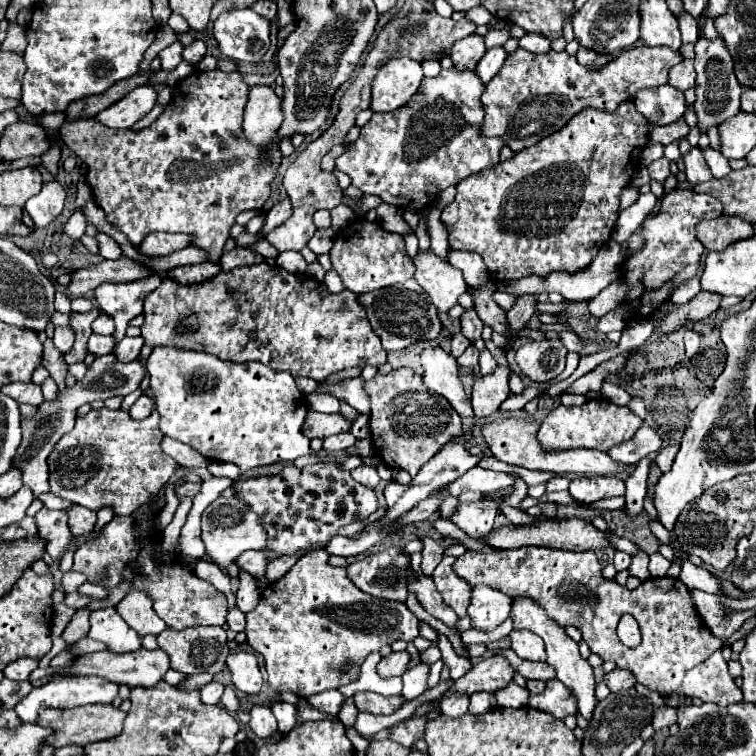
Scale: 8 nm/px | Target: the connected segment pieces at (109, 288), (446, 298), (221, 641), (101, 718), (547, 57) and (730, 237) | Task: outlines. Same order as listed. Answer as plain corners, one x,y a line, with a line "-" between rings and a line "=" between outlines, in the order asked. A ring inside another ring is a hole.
146,277
138,279
138,283
122,283
122,285
102,283
102,287
94,289
100,309
114,319
113,337
116,342
124,339
128,321
142,313
144,297
160,285
160,279
162,277
=
418,253
414,259
414,279
430,295
438,313
448,313
462,293
468,291
464,277
458,269
446,265
440,257
430,253
=
194,627
194,629
164,629
158,635
158,645
162,651
168,653
170,665
176,671
182,671
186,675
192,673
218,673
226,667
226,657
230,653
230,647
226,643
226,631
222,627
=
96,703
96,705
74,707
74,709
44,709
40,713
42,727
54,729
52,739
48,739
48,743
54,745
54,747
58,747
58,745
90,745
90,743
96,743
96,741
112,739
114,735
120,733
122,721
124,721
124,713
120,711
120,707
114,707
110,703
108,705
=
522,47
512,51
502,65
502,71
486,85
482,103
486,107
482,133
502,137
512,151
536,145
540,139
560,131
570,117
584,109
616,111
622,103
634,101
634,95
648,87
668,83
668,71
682,61
682,55
670,47
632,47
622,51
610,63
590,69
576,61
566,51
530,53
=
718,217
710,221
702,221
696,227
698,241
706,247
706,251
724,251
728,245
748,239
754,235
754,225
734,217

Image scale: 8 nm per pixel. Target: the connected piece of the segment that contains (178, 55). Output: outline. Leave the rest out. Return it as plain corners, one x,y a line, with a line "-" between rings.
172,43
172,45
168,45
166,49
162,49
160,53
158,53
158,57
160,57
160,61
162,61
162,69
166,69
166,71
170,71
170,69
174,69
180,61
182,61
182,49
184,49
184,45
182,43

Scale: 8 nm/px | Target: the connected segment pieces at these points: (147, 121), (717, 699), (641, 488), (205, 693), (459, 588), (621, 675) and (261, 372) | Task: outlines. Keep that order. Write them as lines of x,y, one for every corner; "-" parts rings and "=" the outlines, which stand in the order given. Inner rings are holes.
156,105
156,107
154,107
142,121
138,121
132,129
144,129
144,127
150,127
150,125
162,115
162,111
164,111
164,105
=
720,651
712,653
704,663
686,673
682,691
684,695
706,703
730,705
742,701
742,691
736,687
732,675
728,673
728,663
=
642,459
640,465
626,479
626,515
630,519
640,517
644,513
644,497
646,497
646,477
650,471
650,459
=
210,681
210,683
206,683
206,685
202,687
202,691
200,691
202,703
210,703
210,705
218,703
220,697
222,697
222,691
224,691
224,685
222,685
220,681
=
444,555
440,565
434,569
432,581
434,581
438,593
442,595
444,603
448,607
452,607
458,617
466,617
468,615
466,609
470,605
470,591
472,591
472,587
462,577
456,575
454,561
456,561
456,557
=
614,669
614,671
606,673
604,683
608,685
608,689
610,689
612,693
618,693
618,691
626,691
626,689
634,687
636,679
634,679
634,675
632,675
630,671
626,671
626,669
=
154,347
146,367
160,413
160,431
212,461
230,461
242,471
250,471
276,461
294,461
302,455
332,457
340,463
350,457
344,449
320,449
318,453
310,449
306,435
302,435
308,407
290,373
272,371
260,361
230,363
210,353
176,347

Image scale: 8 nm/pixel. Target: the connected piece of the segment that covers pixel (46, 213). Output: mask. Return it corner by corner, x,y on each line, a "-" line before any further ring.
48,181
48,183
44,183
44,187
38,195
34,195
32,199
26,201
24,209
28,211
28,215
32,217
36,227
46,227
48,223
54,221
54,217
60,215
62,207
64,207
64,199
66,199
64,187
58,181

